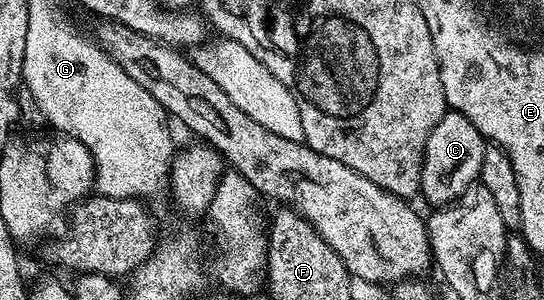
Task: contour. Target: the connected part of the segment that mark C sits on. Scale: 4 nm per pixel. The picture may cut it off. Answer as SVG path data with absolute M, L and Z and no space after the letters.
M451 109L445 110L444 116L434 125L426 141L424 157L420 165L419 194L429 203L429 208L443 209L455 204L480 178L482 157L486 140L472 122L462 113Z

